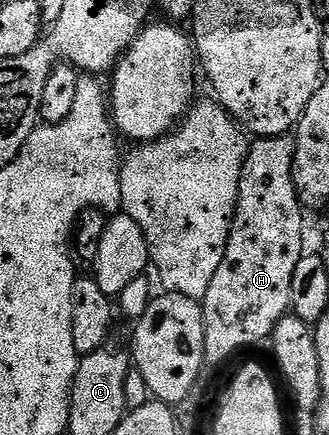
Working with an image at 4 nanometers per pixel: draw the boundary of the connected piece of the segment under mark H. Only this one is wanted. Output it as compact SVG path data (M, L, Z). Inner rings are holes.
M287 134L255 139L249 145L243 164L238 201L223 262L212 277L208 294L200 301L206 327L204 346L207 365L222 364L229 356L236 355L241 348L250 348L261 340L269 341L273 337L276 322L280 322L280 318L291 311L292 274L296 271L296 262L300 262L304 254L302 235L306 232L306 224L302 221L302 215L304 209L294 185L294 136Z

